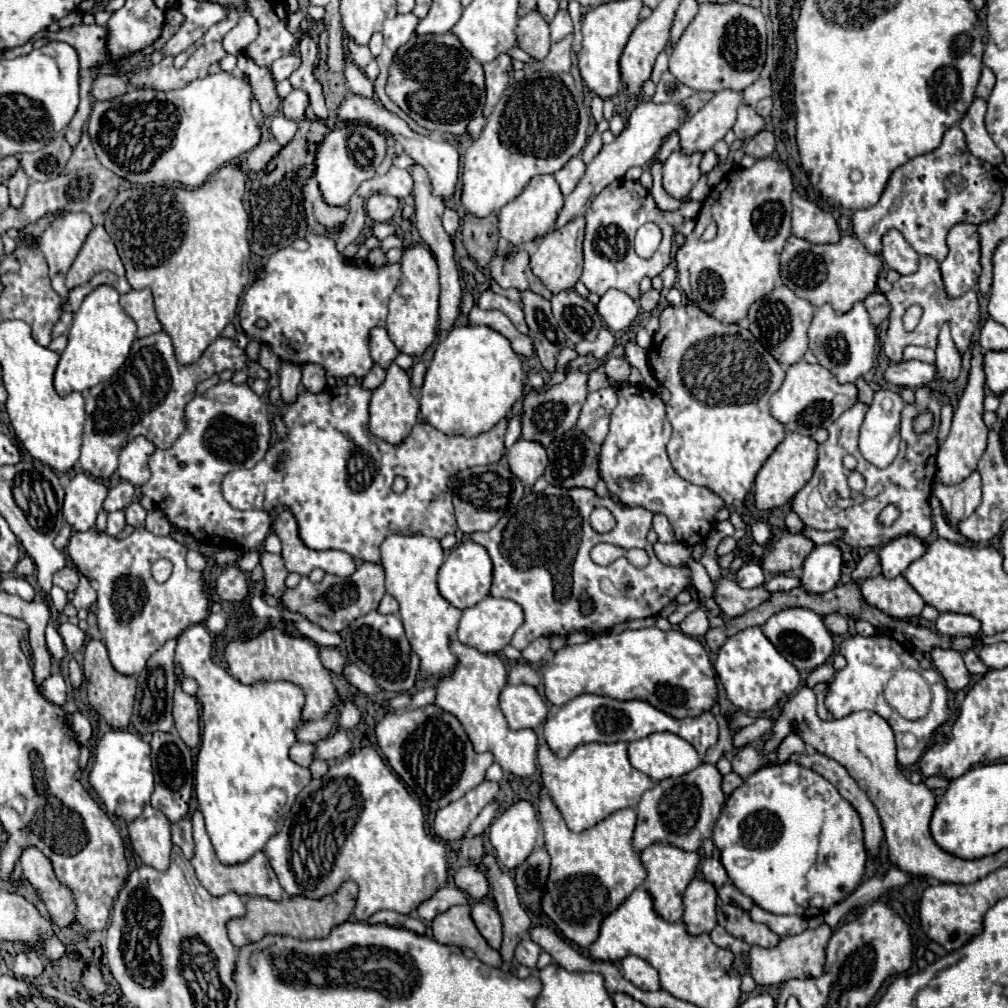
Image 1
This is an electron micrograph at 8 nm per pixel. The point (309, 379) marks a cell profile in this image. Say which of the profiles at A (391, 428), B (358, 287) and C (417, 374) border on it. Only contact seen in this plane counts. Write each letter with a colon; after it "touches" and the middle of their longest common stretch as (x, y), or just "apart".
A: apart
B: touches (318, 364)
C: apart

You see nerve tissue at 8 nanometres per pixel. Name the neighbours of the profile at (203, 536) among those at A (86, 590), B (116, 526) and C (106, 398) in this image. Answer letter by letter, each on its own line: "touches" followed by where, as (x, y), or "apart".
A: apart
B: apart
C: touches (185, 424)

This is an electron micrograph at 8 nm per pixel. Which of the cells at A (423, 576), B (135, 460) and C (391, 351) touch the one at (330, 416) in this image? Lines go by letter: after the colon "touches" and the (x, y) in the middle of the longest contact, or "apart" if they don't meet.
A: touches (404, 535)
B: apart
C: apart

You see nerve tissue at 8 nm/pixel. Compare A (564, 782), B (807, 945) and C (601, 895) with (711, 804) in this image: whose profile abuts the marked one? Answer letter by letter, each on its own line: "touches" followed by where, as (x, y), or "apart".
A: touches (643, 794)
B: apart
C: touches (633, 833)

